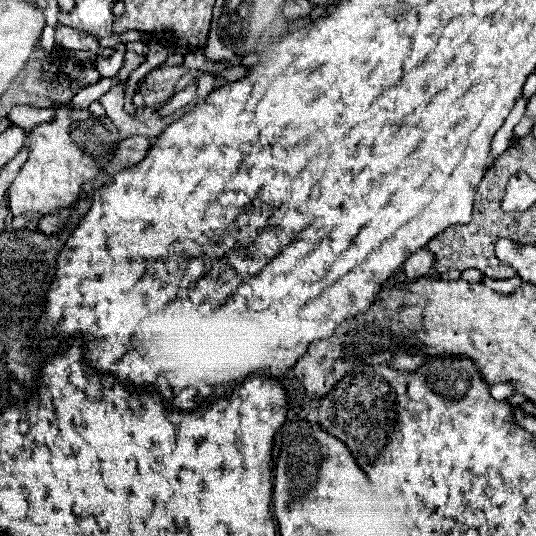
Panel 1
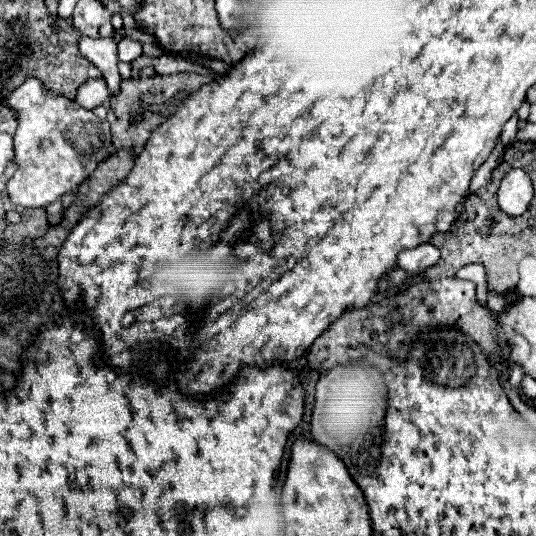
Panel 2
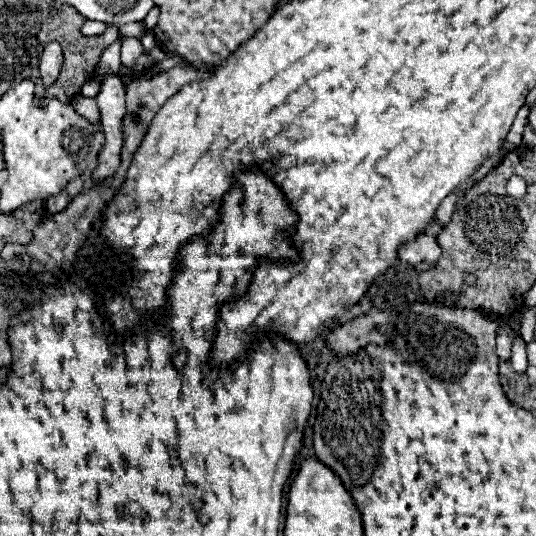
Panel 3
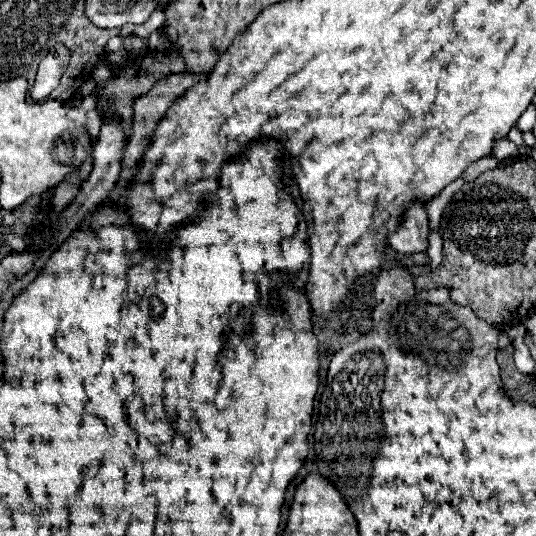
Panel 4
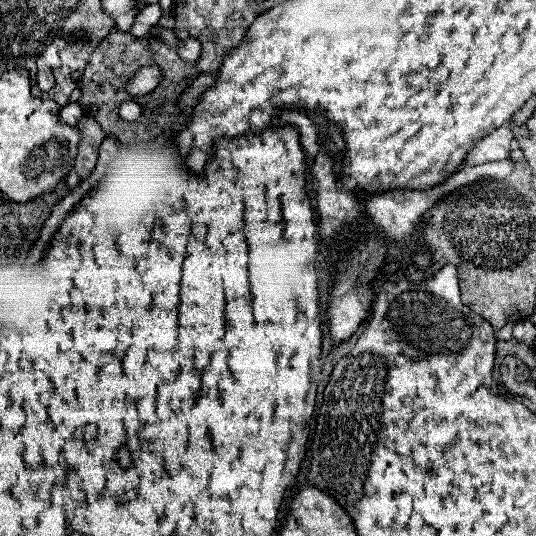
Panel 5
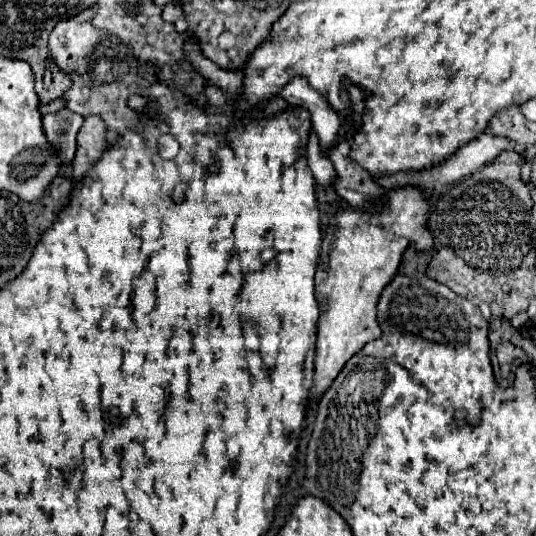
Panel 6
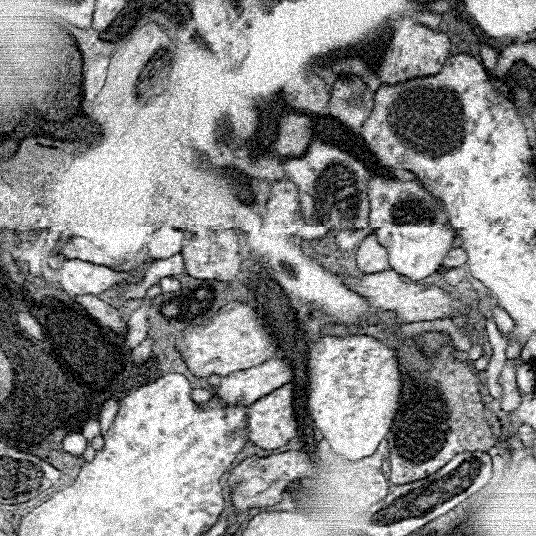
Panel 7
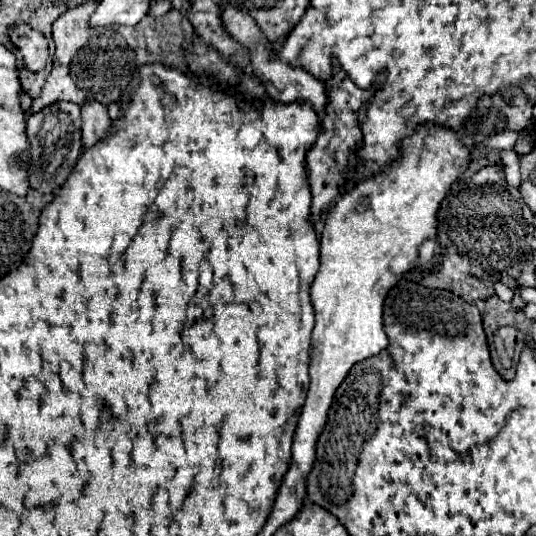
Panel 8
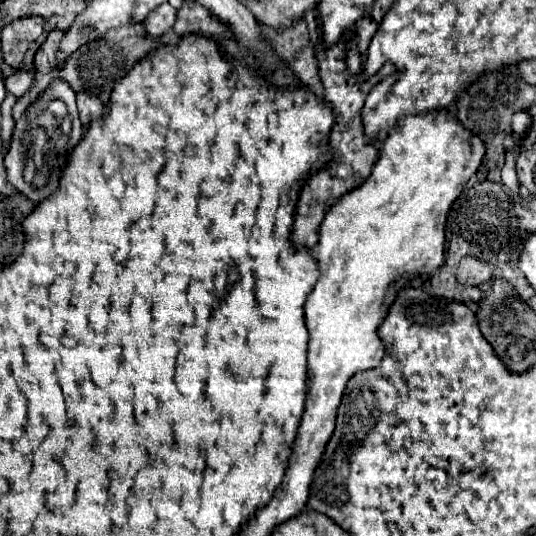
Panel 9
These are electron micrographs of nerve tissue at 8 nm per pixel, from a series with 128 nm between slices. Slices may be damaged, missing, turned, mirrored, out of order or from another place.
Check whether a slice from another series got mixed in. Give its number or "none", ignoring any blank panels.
7

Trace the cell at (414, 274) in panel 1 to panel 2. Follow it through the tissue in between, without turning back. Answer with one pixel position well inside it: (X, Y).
(415, 261)

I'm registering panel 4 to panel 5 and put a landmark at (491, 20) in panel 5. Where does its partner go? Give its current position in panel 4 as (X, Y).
(491, 20)

